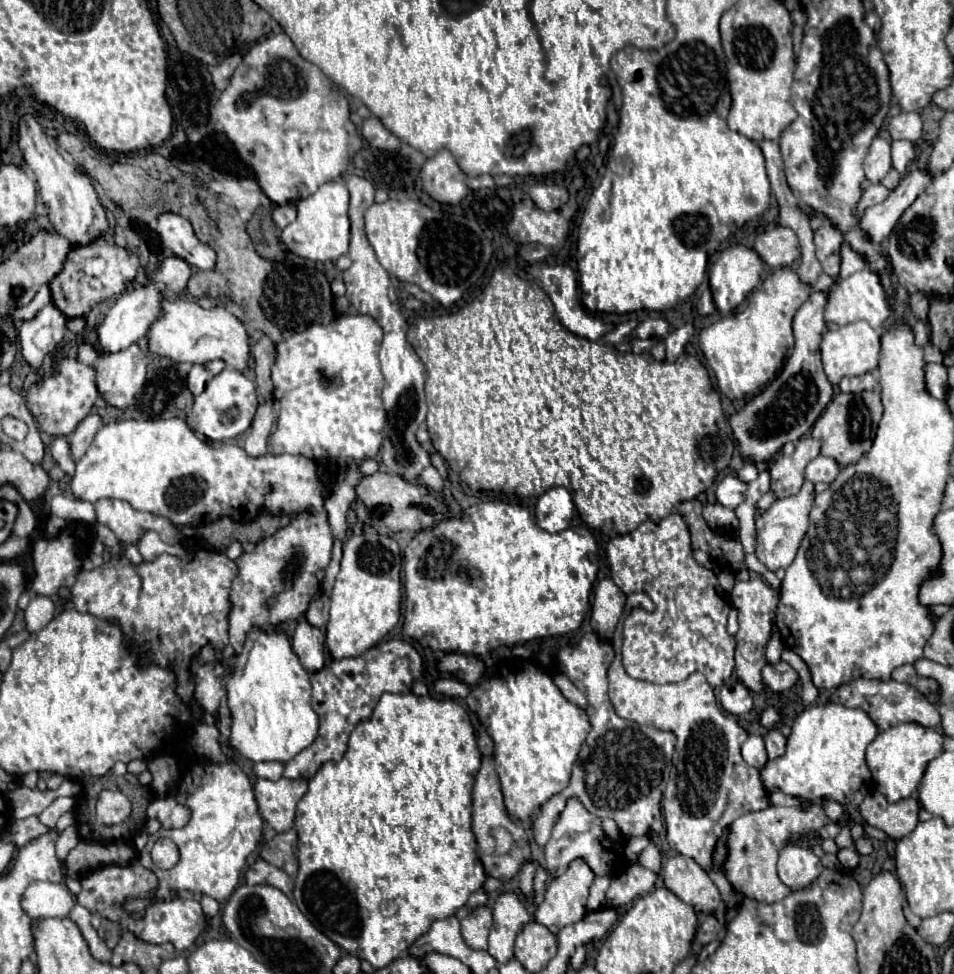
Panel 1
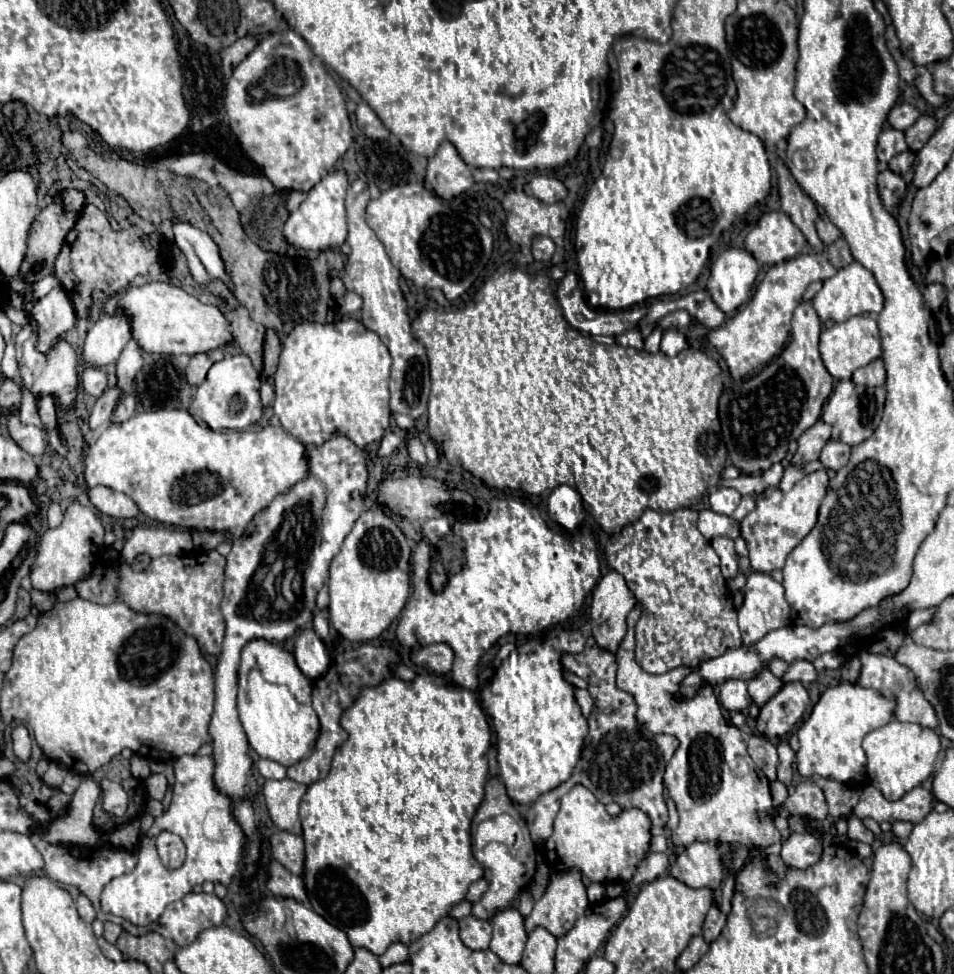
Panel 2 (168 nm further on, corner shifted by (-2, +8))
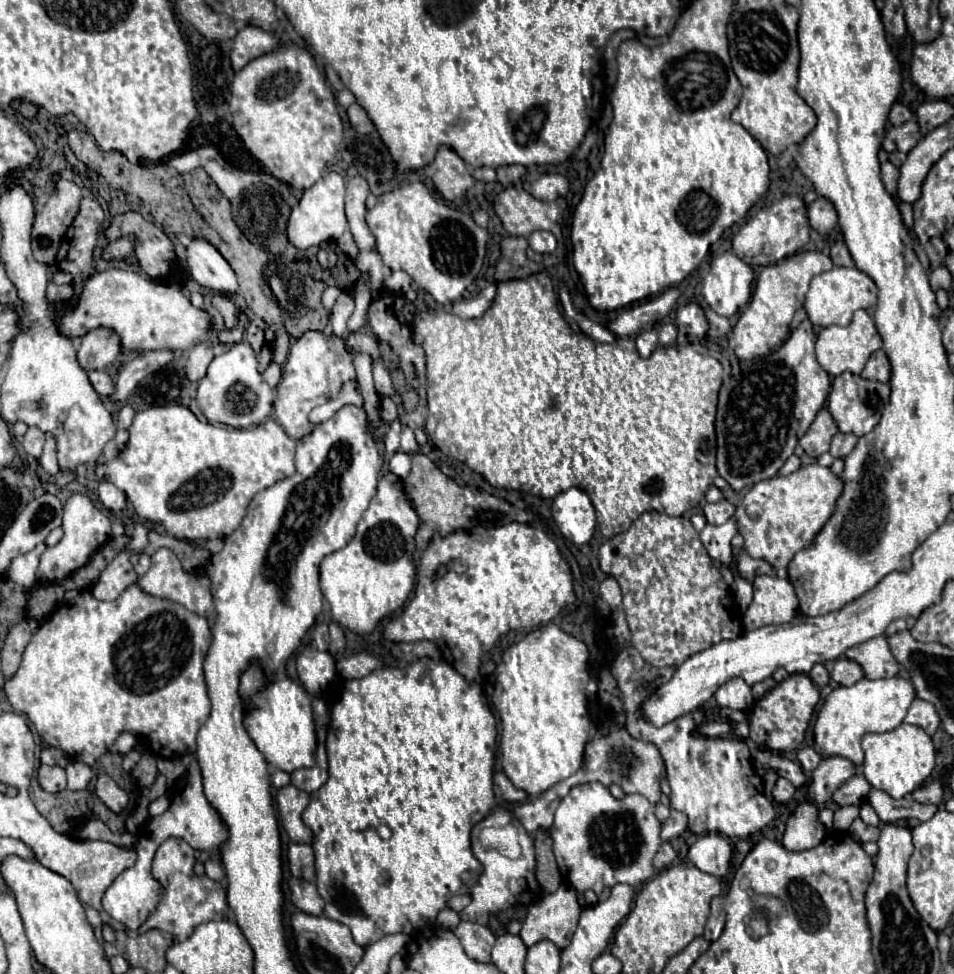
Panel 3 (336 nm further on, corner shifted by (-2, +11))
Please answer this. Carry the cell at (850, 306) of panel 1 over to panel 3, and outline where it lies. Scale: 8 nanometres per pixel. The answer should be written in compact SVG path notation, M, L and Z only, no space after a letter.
M834 267L834 269L820 273L812 279L810 291L808 291L806 301L804 301L804 309L806 309L808 319L812 321L814 327L830 327L830 325L842 325L844 327L850 323L854 311L874 307L876 301L878 301L876 285L866 273L858 271L856 267L852 267L852 269Z

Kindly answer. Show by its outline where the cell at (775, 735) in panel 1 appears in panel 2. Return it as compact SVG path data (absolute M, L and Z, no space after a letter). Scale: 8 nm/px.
M780 740L780 742L776 744L776 750L778 750L778 780L784 782L786 786L790 786L794 750L790 748L790 744L788 744L786 740Z

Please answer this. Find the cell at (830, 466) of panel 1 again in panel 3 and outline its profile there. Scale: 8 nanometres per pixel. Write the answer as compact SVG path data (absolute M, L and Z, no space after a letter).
M836 433L834 439L832 439L832 445L830 445L830 453L832 457L846 457L854 445L858 443L858 437L856 435L846 435L846 433Z

